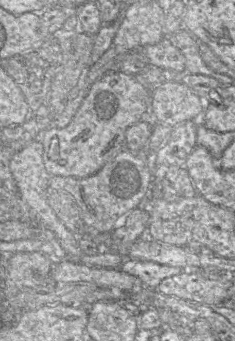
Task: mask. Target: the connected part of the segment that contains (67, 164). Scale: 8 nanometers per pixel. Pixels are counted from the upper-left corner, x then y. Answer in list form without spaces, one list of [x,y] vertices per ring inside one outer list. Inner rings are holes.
[[[110,71],[93,82],[71,122],[64,128],[50,128],[40,137],[43,161],[50,175],[84,178],[95,174],[125,147],[126,129],[142,120],[149,103],[149,89],[136,76],[122,71]]]

